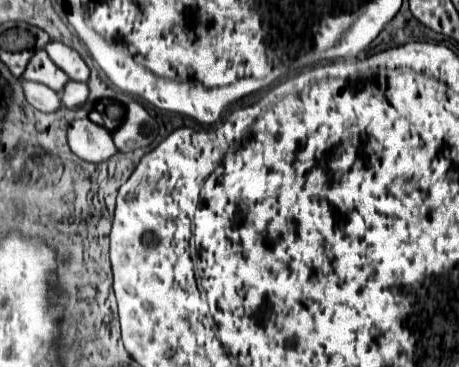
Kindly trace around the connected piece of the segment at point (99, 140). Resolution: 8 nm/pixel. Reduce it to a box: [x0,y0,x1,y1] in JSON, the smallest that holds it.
[67,118,117,162]

